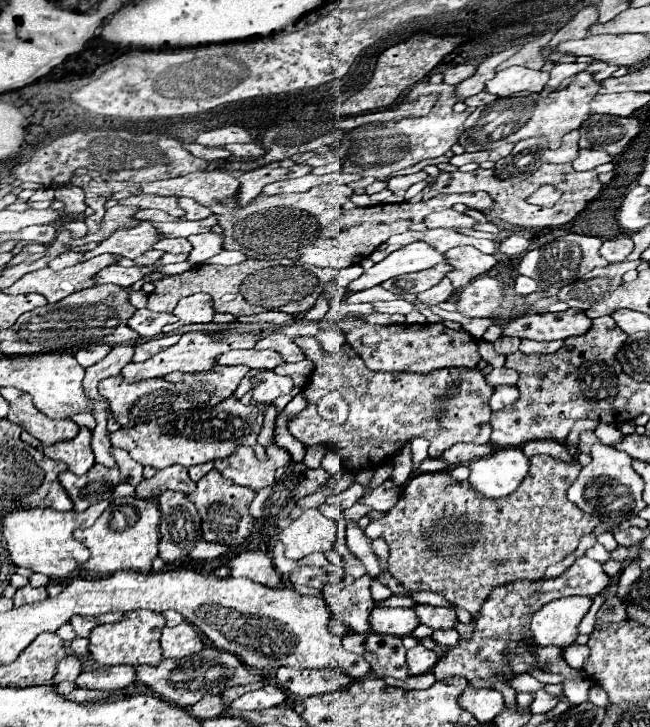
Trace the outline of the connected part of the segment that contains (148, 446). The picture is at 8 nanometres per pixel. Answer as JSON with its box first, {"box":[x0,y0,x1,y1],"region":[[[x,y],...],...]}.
{"box":[109,395,267,469],"region":[[[231,395],[215,407],[179,411],[173,415],[159,417],[157,421],[151,421],[147,425],[137,425],[133,429],[121,427],[109,437],[113,447],[129,451],[129,455],[141,465],[151,465],[155,469],[165,469],[171,465],[193,467],[207,461],[229,457],[229,453],[233,453],[239,445],[253,447],[257,459],[265,461],[267,459],[265,447],[257,443],[261,425],[263,425],[263,413],[255,405],[243,405],[235,395]]]}

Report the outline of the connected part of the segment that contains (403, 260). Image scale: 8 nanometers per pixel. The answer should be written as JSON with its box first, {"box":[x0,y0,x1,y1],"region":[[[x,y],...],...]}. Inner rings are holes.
{"box":[347,241,445,291],"region":[[[419,241],[419,243],[411,243],[405,245],[397,251],[393,251],[391,255],[387,255],[383,261],[375,263],[369,271],[365,271],[359,279],[355,279],[347,291],[363,291],[375,285],[381,285],[387,279],[405,275],[405,273],[415,273],[421,269],[429,269],[435,267],[439,263],[445,263],[445,255],[439,253],[433,245]]]}

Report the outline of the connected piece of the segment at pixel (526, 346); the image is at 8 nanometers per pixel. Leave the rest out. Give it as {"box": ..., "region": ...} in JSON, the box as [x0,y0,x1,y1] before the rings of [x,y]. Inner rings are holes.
{"box":[519,339,563,353],"region":[[[521,339],[519,351],[521,353],[555,353],[559,347],[563,345],[563,341],[531,341],[531,339]]]}

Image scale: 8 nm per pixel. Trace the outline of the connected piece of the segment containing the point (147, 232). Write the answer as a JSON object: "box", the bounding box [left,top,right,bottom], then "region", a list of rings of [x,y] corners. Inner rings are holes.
{"box":[81,221,159,261],"region":[[[141,221],[133,229],[119,229],[117,233],[113,233],[109,239],[99,243],[93,251],[87,251],[81,261],[87,261],[89,257],[95,257],[101,253],[115,253],[115,255],[135,259],[135,257],[143,255],[145,251],[149,251],[157,239],[159,239],[159,235],[153,229],[153,225],[149,221]]]}

